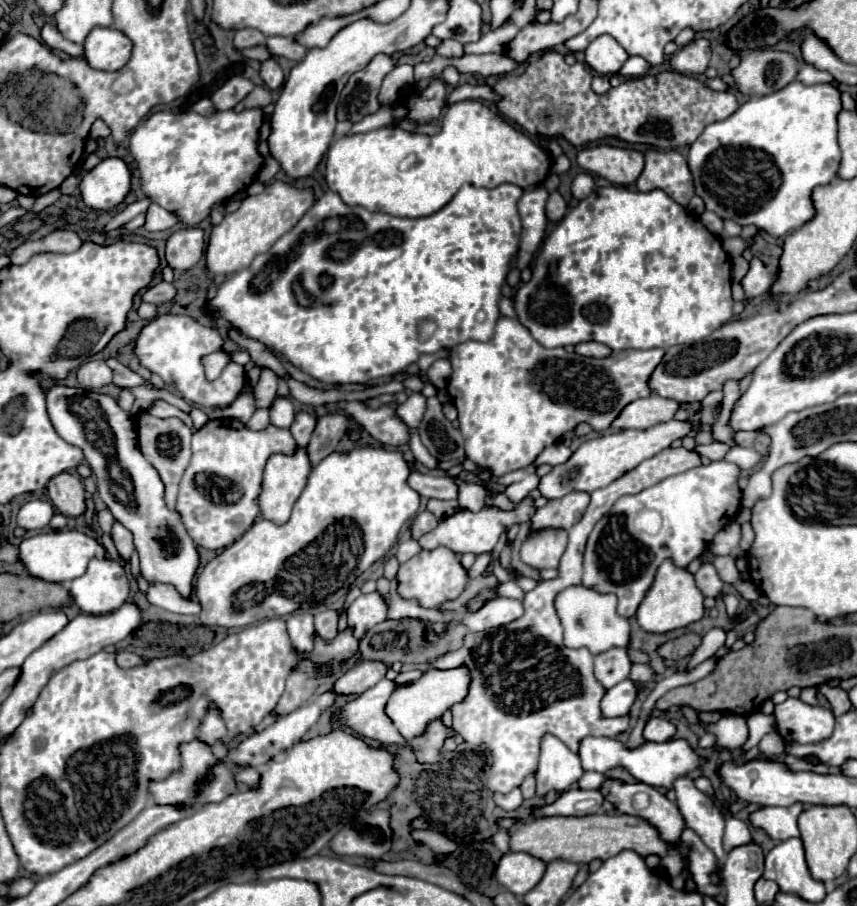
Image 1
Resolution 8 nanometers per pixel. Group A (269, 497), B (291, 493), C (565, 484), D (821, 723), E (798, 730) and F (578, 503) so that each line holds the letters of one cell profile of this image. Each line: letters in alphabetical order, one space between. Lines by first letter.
A B
C
D E
F

